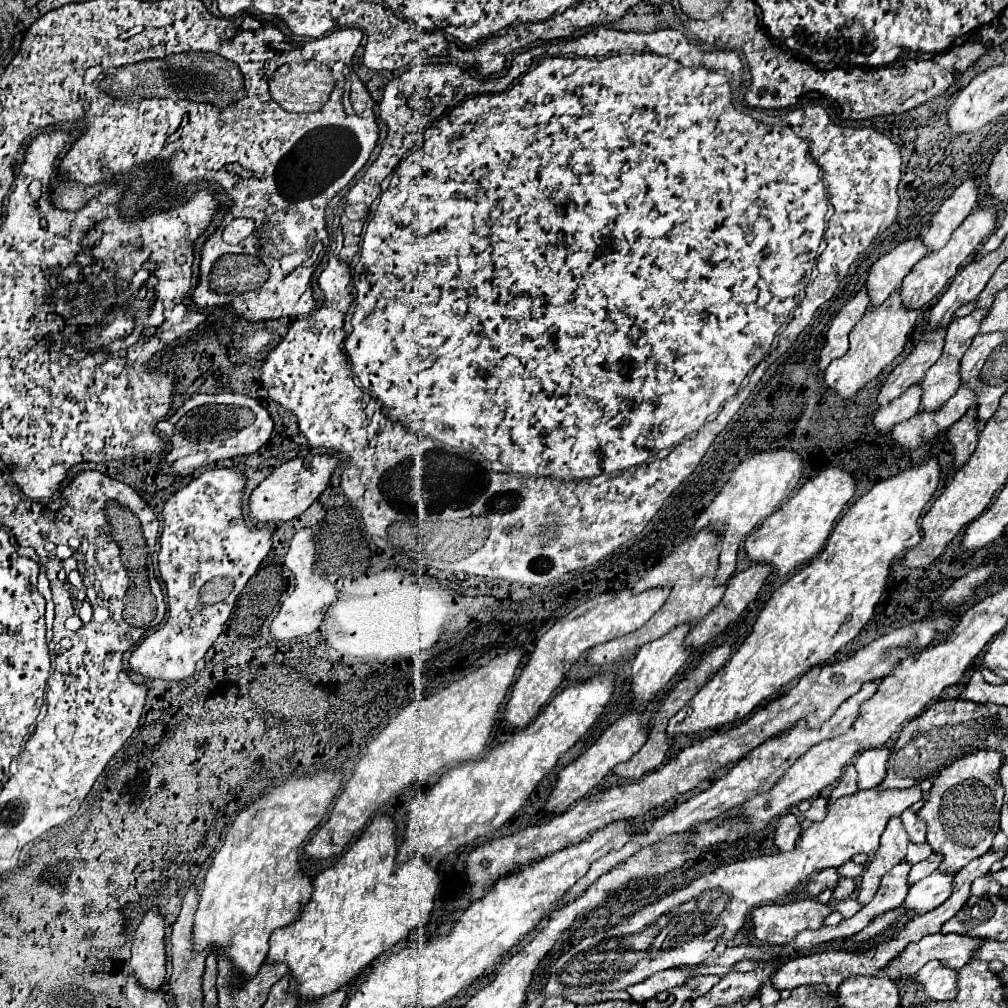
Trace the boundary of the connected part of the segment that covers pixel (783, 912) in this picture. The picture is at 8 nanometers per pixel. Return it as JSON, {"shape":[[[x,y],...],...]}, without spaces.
{"shape":[[[797,900],[791,904],[763,904],[751,912],[753,934],[761,944],[785,944],[803,930],[817,930],[831,914],[827,904]]]}

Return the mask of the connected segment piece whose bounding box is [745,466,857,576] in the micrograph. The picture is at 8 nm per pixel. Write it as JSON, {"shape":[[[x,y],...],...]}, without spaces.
{"shape":[[[831,466],[821,470],[819,476],[807,480],[795,496],[783,502],[775,510],[775,514],[771,514],[755,532],[749,534],[745,542],[747,556],[753,562],[771,564],[779,576],[791,574],[793,570],[801,568],[823,550],[835,520],[839,518],[843,506],[853,498],[855,488],[857,480],[843,468]]]}

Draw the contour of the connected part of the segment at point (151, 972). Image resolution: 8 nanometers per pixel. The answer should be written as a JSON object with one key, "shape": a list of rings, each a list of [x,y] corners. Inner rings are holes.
{"shape":[[[151,908],[137,926],[129,966],[145,988],[157,990],[165,980],[165,964],[165,918],[159,908]]]}

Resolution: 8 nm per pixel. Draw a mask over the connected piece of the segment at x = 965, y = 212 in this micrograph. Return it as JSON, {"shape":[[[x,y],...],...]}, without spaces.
{"shape":[[[971,176],[961,186],[955,188],[951,198],[947,198],[943,206],[937,210],[937,214],[931,218],[929,232],[923,236],[925,246],[929,246],[929,250],[939,250],[941,246],[945,246],[949,236],[975,210],[977,200],[979,200],[977,178]]]}

